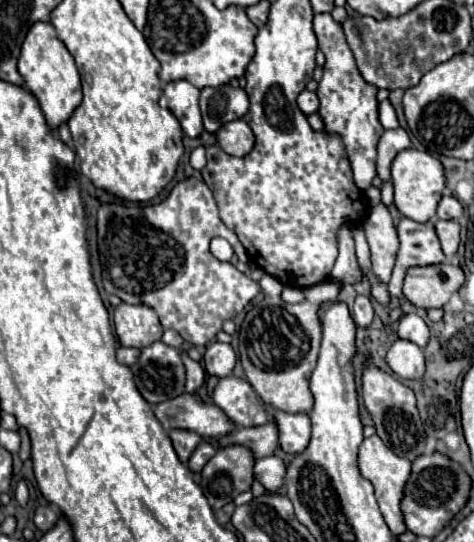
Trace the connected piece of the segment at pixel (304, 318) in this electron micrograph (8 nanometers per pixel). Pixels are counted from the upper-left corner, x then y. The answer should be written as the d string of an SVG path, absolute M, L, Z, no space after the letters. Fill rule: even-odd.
M273 275L261 277L265 299L261 299L243 319L239 329L239 359L245 369L247 381L253 385L263 403L287 411L287 413L309 413L313 407L313 395L309 389L311 371L315 369L321 325L317 319L317 307L323 301L331 301L339 295L343 283L339 279L323 281L319 285L303 289L305 299L297 305L289 305L281 299L283 285Z

